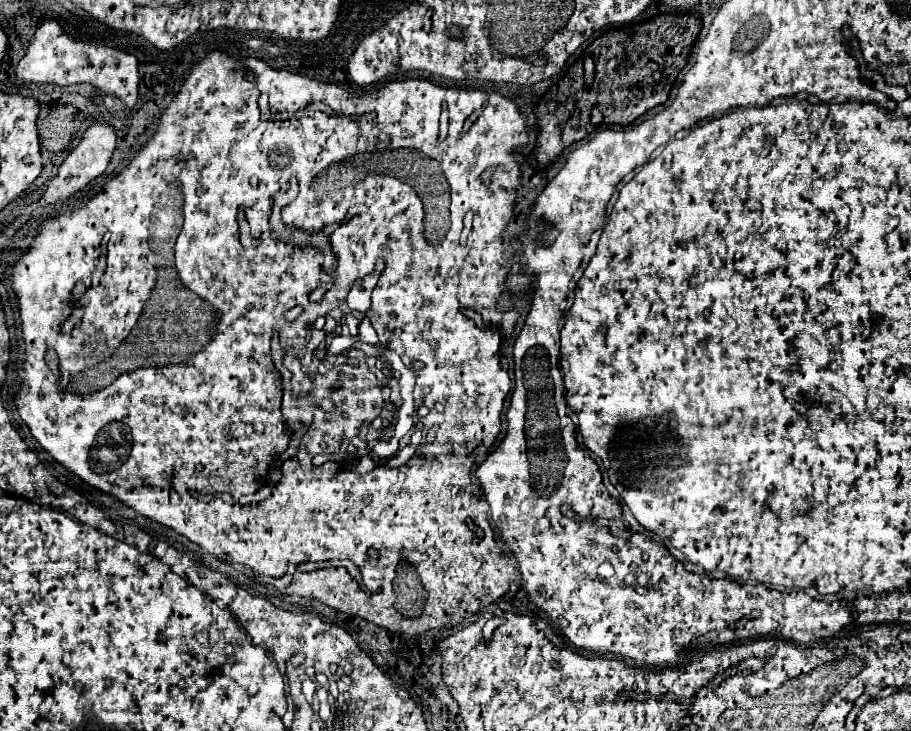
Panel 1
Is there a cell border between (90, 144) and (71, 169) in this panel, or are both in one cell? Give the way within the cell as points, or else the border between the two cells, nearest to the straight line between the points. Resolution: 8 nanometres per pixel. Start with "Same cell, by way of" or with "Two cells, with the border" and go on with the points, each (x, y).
Same cell, by way of (76, 155)

